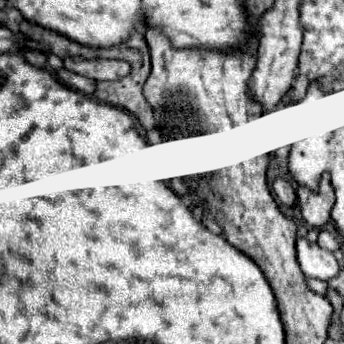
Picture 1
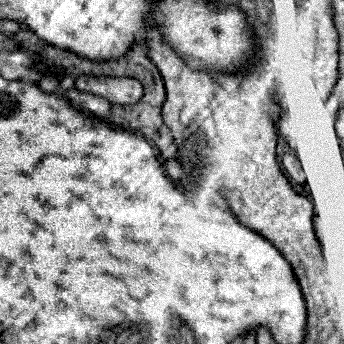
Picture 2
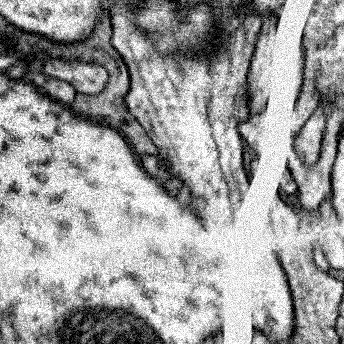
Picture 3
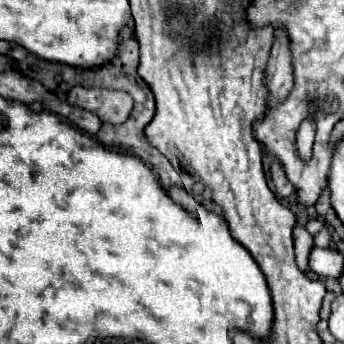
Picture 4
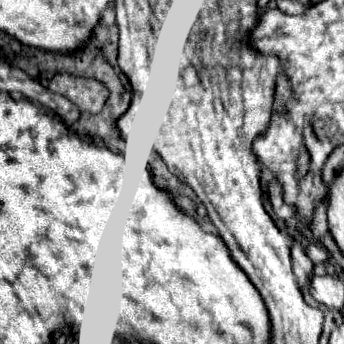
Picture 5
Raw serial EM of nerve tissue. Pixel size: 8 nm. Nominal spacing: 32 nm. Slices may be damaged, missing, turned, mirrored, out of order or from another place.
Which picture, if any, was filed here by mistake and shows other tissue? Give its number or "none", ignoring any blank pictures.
none

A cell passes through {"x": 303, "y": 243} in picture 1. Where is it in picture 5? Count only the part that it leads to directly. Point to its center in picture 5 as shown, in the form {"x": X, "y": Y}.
{"x": 330, "y": 291}

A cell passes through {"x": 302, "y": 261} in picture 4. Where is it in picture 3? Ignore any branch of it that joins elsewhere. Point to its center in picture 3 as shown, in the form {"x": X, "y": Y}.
{"x": 320, "y": 260}

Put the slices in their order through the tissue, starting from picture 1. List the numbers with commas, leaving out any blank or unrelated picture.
1, 2, 3, 4, 5

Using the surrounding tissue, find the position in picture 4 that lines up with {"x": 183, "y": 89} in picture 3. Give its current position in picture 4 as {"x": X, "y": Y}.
{"x": 198, "y": 95}

